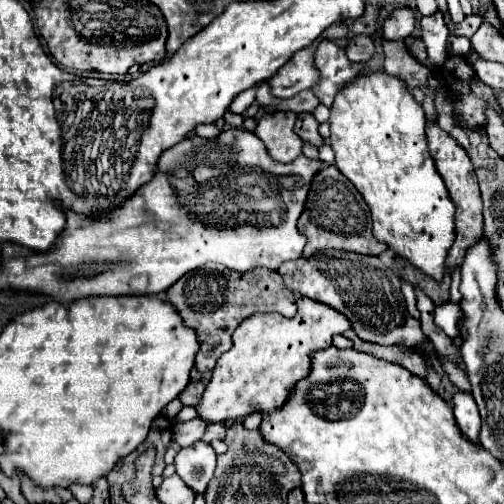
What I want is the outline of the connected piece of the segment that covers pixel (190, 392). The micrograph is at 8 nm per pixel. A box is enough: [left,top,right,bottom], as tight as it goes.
[180,383,204,405]

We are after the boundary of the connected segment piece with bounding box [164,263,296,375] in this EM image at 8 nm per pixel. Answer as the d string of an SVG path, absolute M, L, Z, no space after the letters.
M220 263L204 265L180 277L170 289L164 291L164 299L174 305L184 325L196 331L200 349L196 353L194 369L202 375L210 373L216 365L216 357L220 357L224 351L232 347L230 337L234 329L252 313L276 311L288 319L296 315L296 297L284 285L280 273L264 267L250 269L248 273L236 273Z

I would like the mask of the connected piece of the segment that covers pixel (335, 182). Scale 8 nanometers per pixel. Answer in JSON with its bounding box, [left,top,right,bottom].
[298,165,388,257]

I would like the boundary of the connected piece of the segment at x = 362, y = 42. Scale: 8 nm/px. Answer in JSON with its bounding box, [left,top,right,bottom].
[346,35,374,61]

